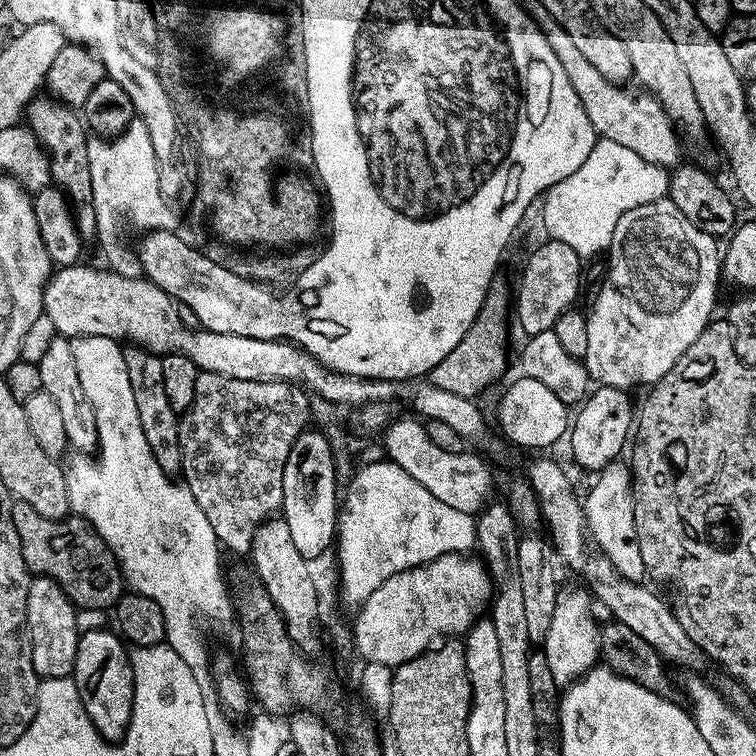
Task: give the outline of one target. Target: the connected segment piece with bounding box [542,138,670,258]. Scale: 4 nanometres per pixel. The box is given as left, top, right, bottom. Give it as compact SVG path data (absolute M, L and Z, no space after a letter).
M597 139L586 162L582 162L570 178L562 178L562 182L543 197L547 235L558 242L566 242L566 246L581 258L596 258L599 252L600 255L607 253L618 218L634 210L634 206L646 206L646 202L665 199L669 175L667 167L646 162L646 158L634 154L634 150L619 142Z

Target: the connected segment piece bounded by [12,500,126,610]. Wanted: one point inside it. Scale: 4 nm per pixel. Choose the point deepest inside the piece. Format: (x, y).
(69, 551)

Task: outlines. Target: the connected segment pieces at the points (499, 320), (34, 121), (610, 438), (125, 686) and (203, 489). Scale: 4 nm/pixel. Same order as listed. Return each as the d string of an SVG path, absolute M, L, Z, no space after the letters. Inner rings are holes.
M503 278L493 280L492 285L488 287L486 298L482 302L482 310L478 310L478 318L474 318L470 330L466 330L463 338L456 341L454 350L450 350L450 354L446 354L440 362L432 365L430 373L432 384L442 390L448 390L450 394L458 394L469 398L479 397L479 392L490 387L508 368L508 320L510 324L510 313L513 308L513 289L511 287L508 289L508 284Z
M44 94L35 97L28 104L25 109L24 120L27 127L38 138L49 158L51 181L64 192L81 239L86 242L90 239L93 241L99 235L99 232L97 230L97 214L94 212L93 187L90 179L88 156L88 141L90 138L85 121L75 109Z
M596 386L575 409L566 444L572 447L572 456L584 468L599 470L613 463L620 451L625 451L634 432L634 404L622 388ZM577 411L577 412L576 412ZM572 436L572 437L571 437ZM625 443L625 444L624 444Z
M107 627L95 628L81 635L74 679L88 717L95 719L104 735L116 737L127 724L129 704L132 704L132 680L125 663L129 658L129 649L115 631L108 631Z
M200 372L194 402L180 416L182 483L202 506L225 549L248 554L255 532L284 507L282 478L294 442L309 427L309 393L287 380L246 382Z

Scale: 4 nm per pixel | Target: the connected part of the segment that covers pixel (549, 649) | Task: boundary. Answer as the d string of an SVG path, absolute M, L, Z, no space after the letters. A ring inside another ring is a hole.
M583 587L580 588L572 588L569 592L568 589L561 591L554 606L554 618L550 618L550 630L546 630L542 645L544 657L550 666L550 674L554 674L554 682L558 686L573 684L598 664L601 625L596 624L592 617L593 601L589 593Z

